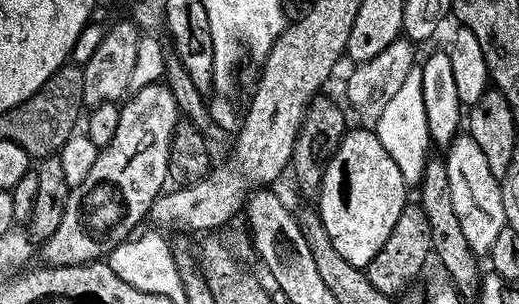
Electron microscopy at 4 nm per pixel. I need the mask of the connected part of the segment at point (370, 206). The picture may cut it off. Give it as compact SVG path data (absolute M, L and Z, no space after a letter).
M346 130L339 149L331 157L323 173L323 185L319 196L319 214L331 237L331 245L351 265L366 268L369 262L383 249L399 213L407 202L407 188L399 165L391 161L391 153L383 149L376 130Z

